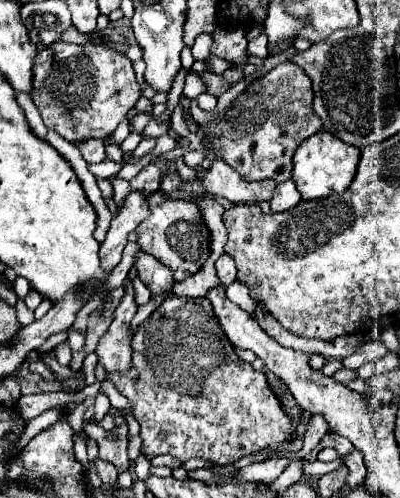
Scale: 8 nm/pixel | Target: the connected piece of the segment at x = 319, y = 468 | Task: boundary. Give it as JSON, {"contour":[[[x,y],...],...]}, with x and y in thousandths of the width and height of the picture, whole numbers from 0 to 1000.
{"contour":[[[848,922],[828,926],[828,930],[803,930],[803,926],[783,926],[783,930],[768,930],[758,934],[758,950],[763,954],[808,954],[808,950],[823,950],[833,942],[843,942],[853,934]]]}

